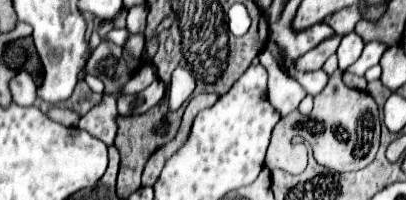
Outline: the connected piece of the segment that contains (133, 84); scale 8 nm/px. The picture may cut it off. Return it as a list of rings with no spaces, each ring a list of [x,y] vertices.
[[[138,69],[134,73],[134,77],[128,81],[128,85],[124,85],[124,91],[128,93],[138,93],[142,89],[146,89],[152,81],[156,81],[158,75],[156,75],[156,69]]]

